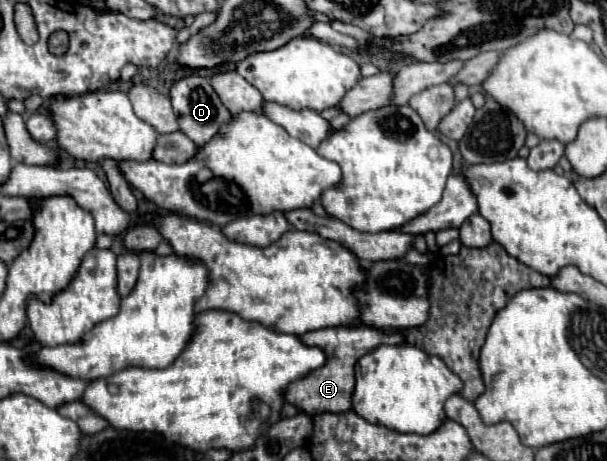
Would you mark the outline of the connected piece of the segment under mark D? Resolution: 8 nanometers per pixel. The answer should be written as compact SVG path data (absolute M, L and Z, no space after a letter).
M188 75L180 81L176 81L170 91L170 99L172 99L174 113L180 121L180 131L186 133L198 147L204 147L212 137L216 137L220 133L222 125L232 121L230 111L222 105L222 101L216 95L216 91L212 89L210 81L200 75Z

